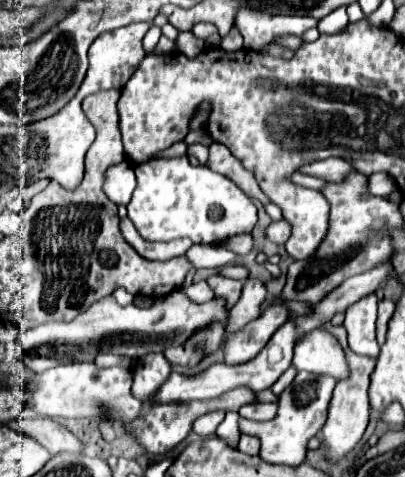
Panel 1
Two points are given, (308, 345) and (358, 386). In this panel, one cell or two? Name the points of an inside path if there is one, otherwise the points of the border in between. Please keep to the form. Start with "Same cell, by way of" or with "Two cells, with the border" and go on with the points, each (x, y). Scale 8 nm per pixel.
Two cells, with the border (321, 328), (336, 337), (345, 353), (349, 375), (346, 379), (337, 381)

